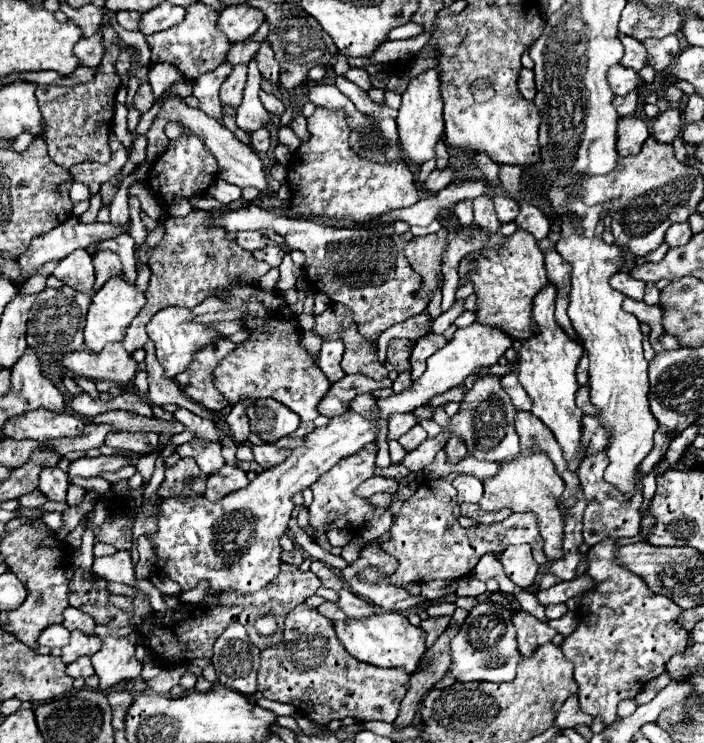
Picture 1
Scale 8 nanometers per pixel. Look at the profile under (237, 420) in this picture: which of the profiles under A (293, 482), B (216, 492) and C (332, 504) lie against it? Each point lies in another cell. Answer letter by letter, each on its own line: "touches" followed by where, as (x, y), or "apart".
A: apart
B: apart
C: apart

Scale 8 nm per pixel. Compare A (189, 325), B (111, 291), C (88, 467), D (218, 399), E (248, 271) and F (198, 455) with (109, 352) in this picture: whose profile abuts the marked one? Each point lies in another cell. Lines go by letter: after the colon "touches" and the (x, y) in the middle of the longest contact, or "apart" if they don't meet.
A: apart
B: touches (103, 347)
C: apart
D: apart
E: touches (125, 349)
F: apart

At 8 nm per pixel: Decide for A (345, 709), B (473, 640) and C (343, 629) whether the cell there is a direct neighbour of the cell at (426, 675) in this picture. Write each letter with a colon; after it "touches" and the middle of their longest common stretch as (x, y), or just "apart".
A: touches (402, 698)
B: touches (454, 636)
C: touches (418, 662)

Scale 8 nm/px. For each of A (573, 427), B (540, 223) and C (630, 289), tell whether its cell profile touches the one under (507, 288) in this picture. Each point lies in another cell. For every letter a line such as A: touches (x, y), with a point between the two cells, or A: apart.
A: touches (532, 314)
B: touches (529, 232)
C: apart

